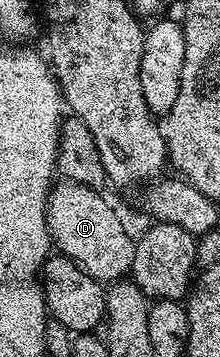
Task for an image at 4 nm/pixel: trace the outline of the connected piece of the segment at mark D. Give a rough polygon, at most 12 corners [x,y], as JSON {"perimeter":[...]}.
{"perimeter":[[57,181],[55,249],[97,282],[131,271],[136,243],[100,190]]}

